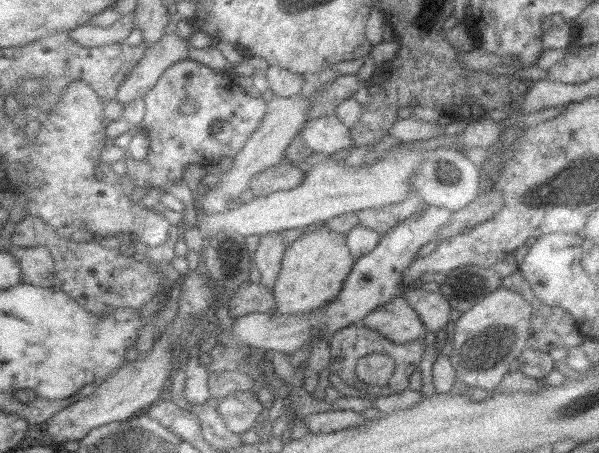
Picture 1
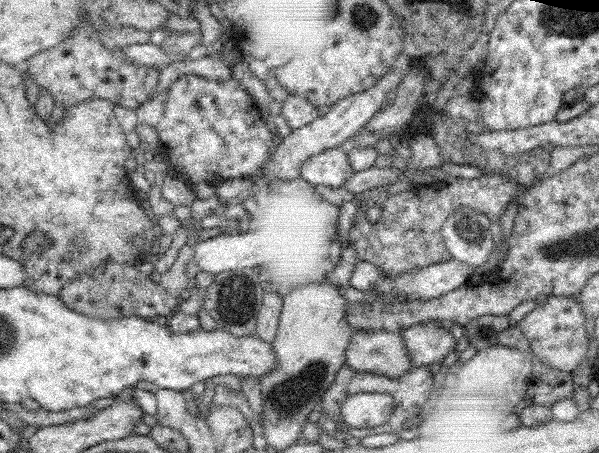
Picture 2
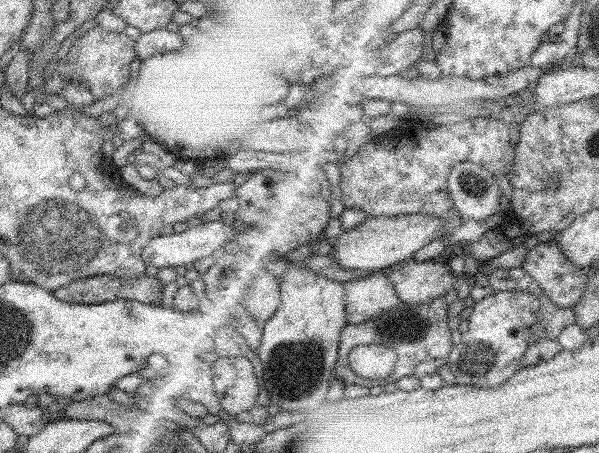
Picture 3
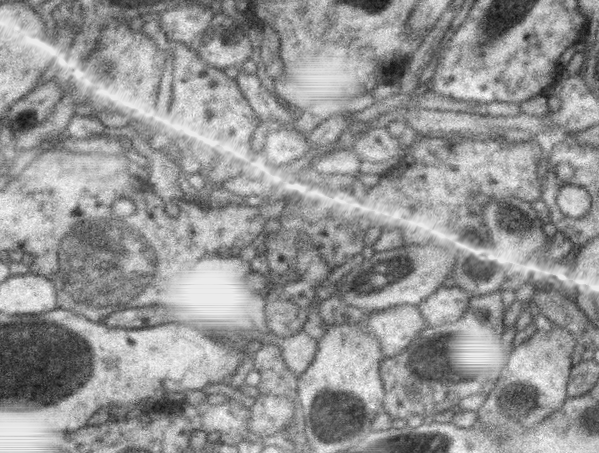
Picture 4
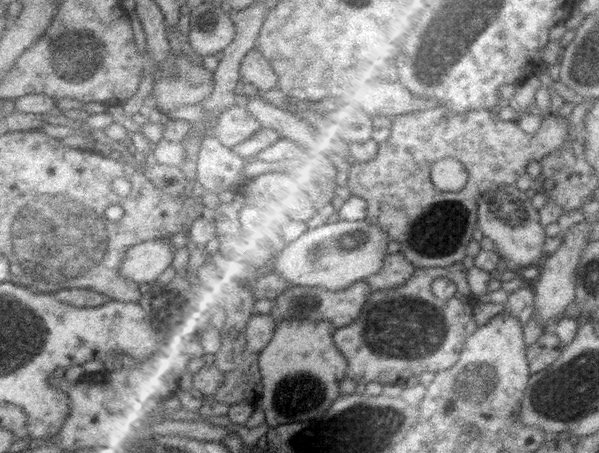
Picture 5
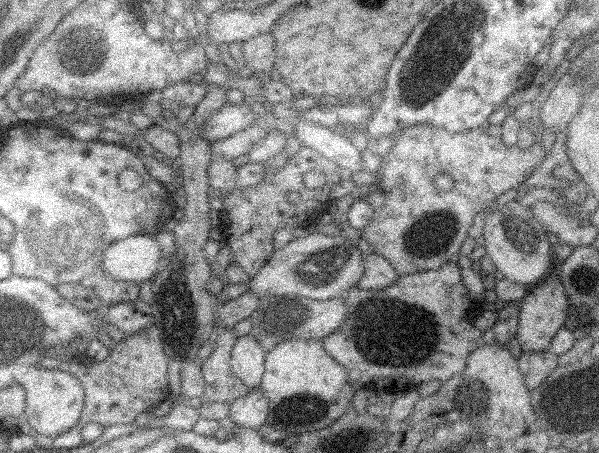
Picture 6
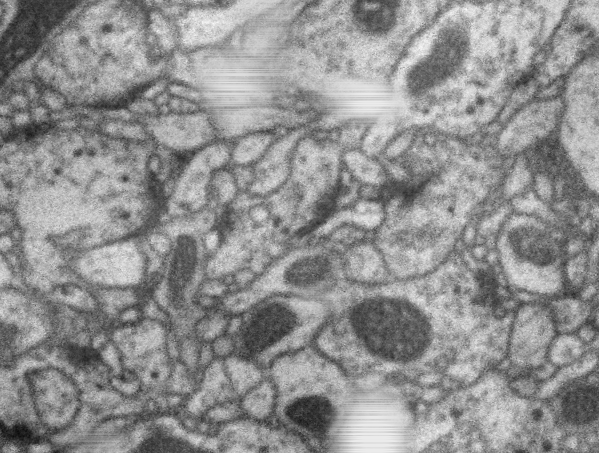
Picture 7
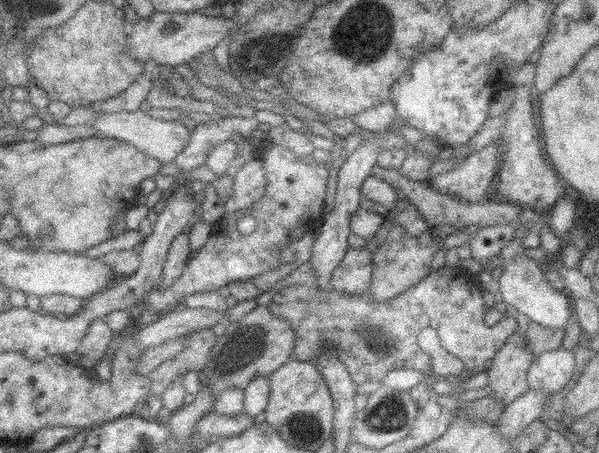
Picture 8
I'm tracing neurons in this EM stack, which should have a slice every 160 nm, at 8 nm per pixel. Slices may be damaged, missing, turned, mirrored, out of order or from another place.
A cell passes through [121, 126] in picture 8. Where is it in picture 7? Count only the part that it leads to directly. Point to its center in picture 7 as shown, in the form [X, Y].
[182, 133]

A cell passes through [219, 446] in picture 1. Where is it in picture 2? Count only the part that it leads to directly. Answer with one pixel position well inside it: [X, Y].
[171, 411]

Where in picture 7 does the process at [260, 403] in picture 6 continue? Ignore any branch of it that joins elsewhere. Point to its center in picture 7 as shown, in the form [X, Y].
[257, 405]

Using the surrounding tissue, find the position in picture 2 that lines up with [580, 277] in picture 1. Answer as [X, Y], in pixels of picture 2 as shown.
[584, 334]

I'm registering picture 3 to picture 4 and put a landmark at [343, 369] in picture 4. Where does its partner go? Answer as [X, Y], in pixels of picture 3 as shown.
[302, 335]

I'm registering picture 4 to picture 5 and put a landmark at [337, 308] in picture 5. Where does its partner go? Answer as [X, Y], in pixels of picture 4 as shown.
[377, 340]

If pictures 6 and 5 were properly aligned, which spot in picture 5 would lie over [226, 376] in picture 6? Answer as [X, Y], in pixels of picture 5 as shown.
[231, 369]

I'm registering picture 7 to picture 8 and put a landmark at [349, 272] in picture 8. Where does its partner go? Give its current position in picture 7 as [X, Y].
[362, 261]

